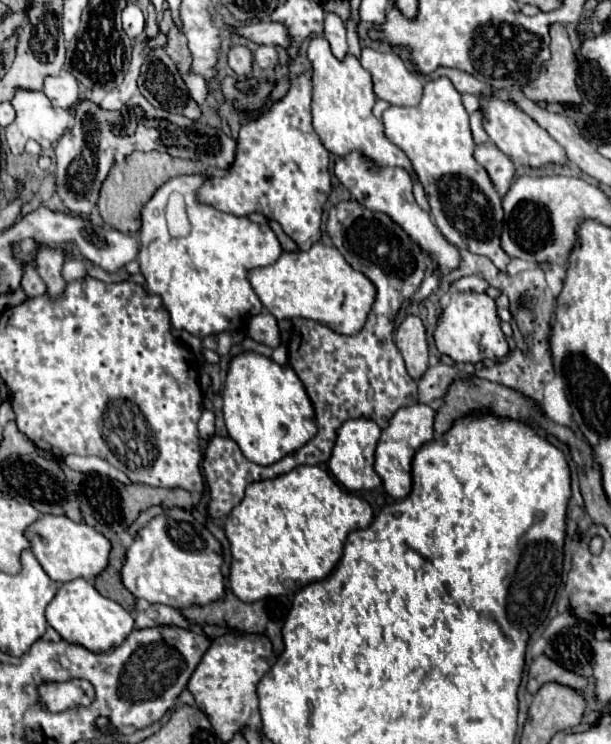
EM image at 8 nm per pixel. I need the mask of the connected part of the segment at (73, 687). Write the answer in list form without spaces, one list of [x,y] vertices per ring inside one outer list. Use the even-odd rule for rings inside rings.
[[[71,679],[65,683],[47,683],[39,687],[39,695],[45,707],[53,713],[65,711],[69,707],[77,707],[77,705],[87,705],[93,699],[93,693],[91,695],[83,693],[83,689],[79,687],[79,679]]]

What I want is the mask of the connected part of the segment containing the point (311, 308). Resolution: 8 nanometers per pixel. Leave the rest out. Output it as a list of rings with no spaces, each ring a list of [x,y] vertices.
[[[315,243],[309,251],[283,253],[273,265],[253,269],[249,281],[263,307],[277,319],[313,319],[341,335],[359,333],[375,301],[375,285],[351,267],[337,247],[323,243]]]

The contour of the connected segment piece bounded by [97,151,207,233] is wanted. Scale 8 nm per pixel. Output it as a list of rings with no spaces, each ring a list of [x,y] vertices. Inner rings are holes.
[[[135,151],[131,157],[123,159],[121,163],[115,163],[113,169],[109,171],[101,195],[99,195],[99,213],[107,225],[121,233],[139,233],[141,229],[141,209],[143,205],[153,197],[153,193],[169,179],[179,177],[179,175],[205,175],[207,171],[199,161],[187,161],[187,159],[177,159],[167,153],[151,151],[151,153],[141,153]]]

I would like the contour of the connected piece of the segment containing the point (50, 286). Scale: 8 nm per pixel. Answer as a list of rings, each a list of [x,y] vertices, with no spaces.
[[[39,245],[39,249],[37,249],[35,269],[37,269],[39,277],[43,279],[43,283],[47,285],[47,295],[51,301],[61,297],[65,293],[65,287],[67,287],[67,281],[61,275],[65,259],[67,259],[67,253],[61,247]]]

